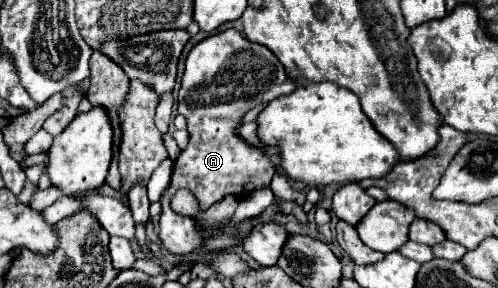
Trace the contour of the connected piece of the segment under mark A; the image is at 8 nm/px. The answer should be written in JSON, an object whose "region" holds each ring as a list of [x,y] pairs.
{"region":[[[236,29],[210,35],[192,47],[186,57],[186,71],[178,95],[178,113],[188,121],[190,143],[176,159],[170,187],[160,199],[162,215],[158,237],[170,253],[186,255],[202,243],[194,217],[184,217],[170,207],[170,199],[178,189],[188,189],[198,199],[200,211],[206,211],[228,193],[244,197],[244,193],[250,193],[256,185],[270,185],[276,165],[272,159],[266,159],[262,151],[256,155],[256,147],[244,143],[234,129],[248,109],[266,103],[266,93],[292,93],[294,89],[296,85],[286,77],[276,55],[264,45],[248,41]]]}

